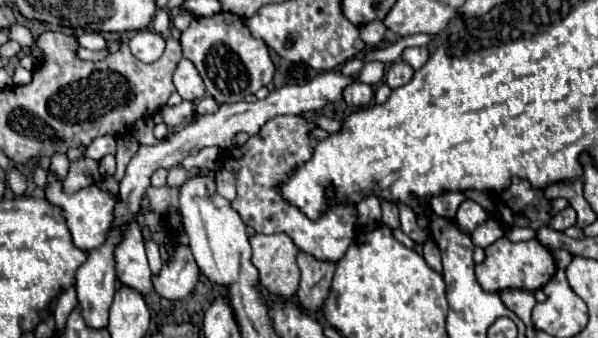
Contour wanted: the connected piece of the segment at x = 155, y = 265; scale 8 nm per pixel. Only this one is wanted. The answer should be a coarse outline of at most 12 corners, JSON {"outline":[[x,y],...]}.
{"outline":[[143,226],[143,240],[153,276],[161,270],[159,246],[149,226]]}

